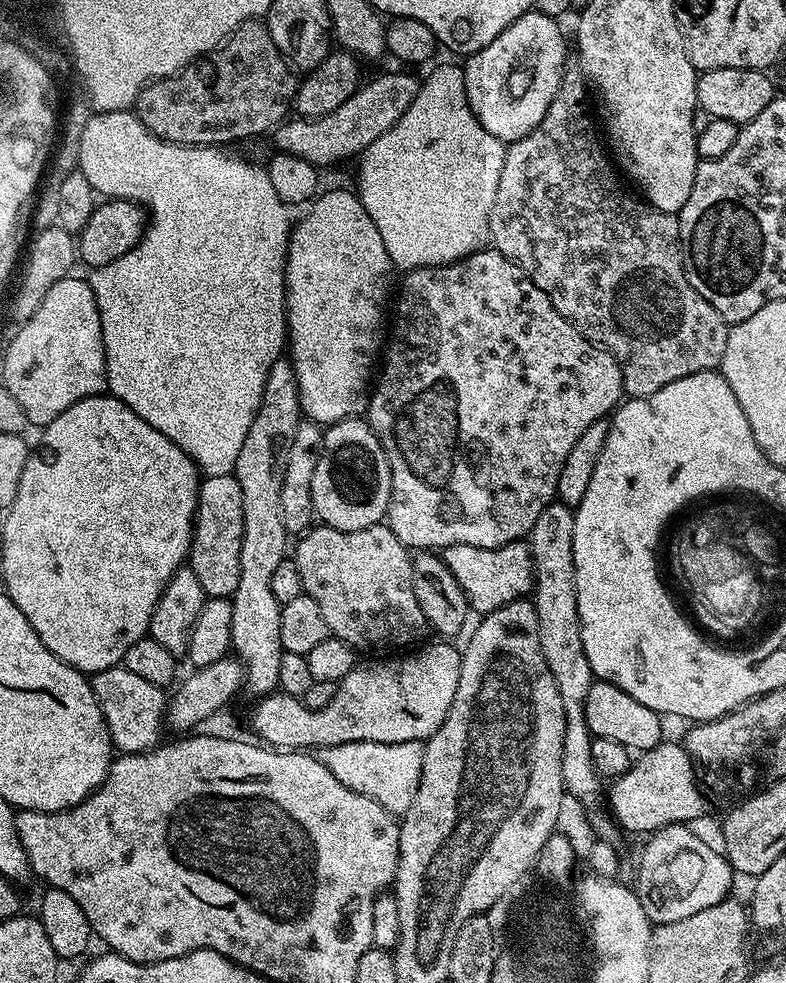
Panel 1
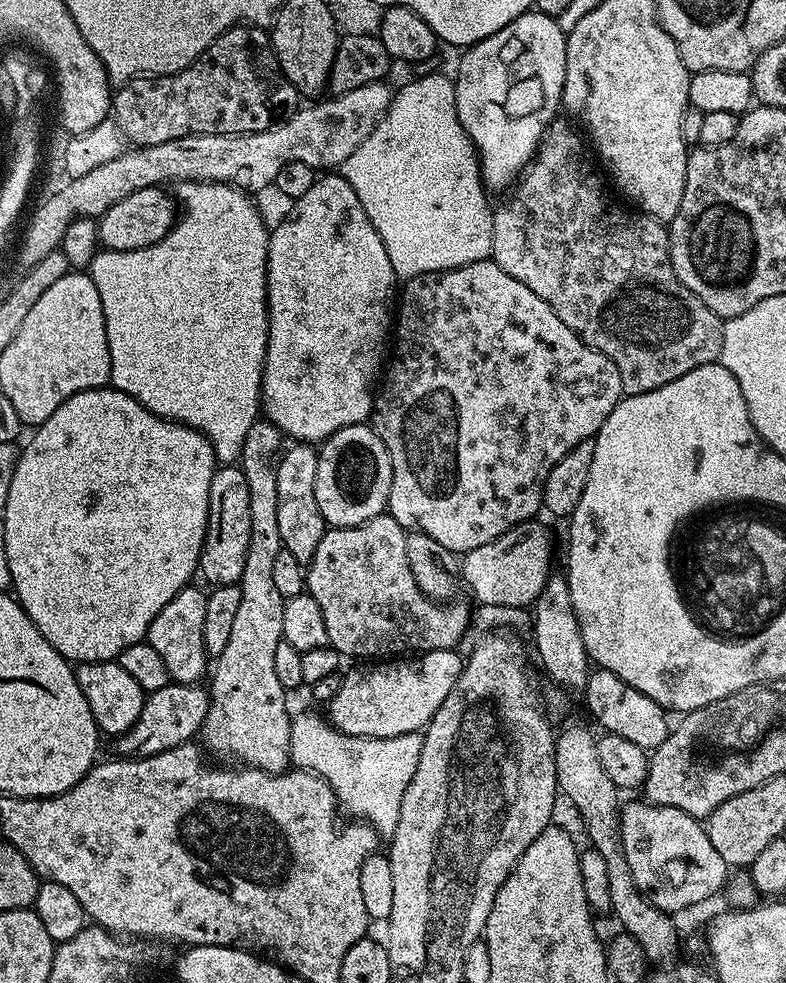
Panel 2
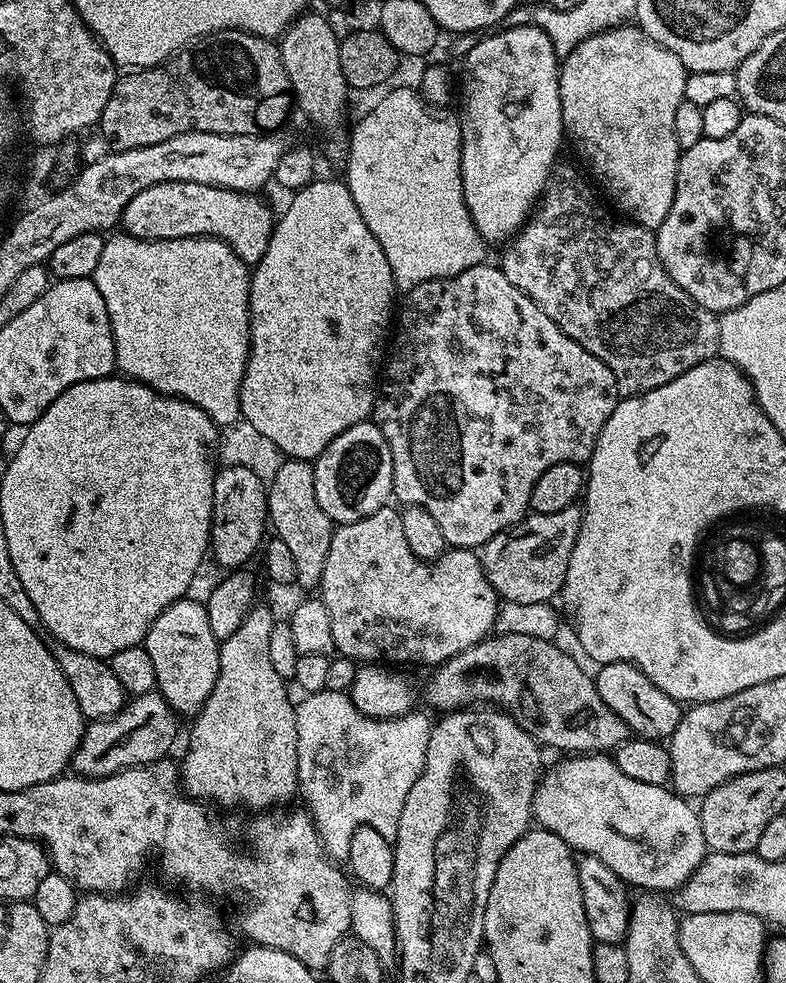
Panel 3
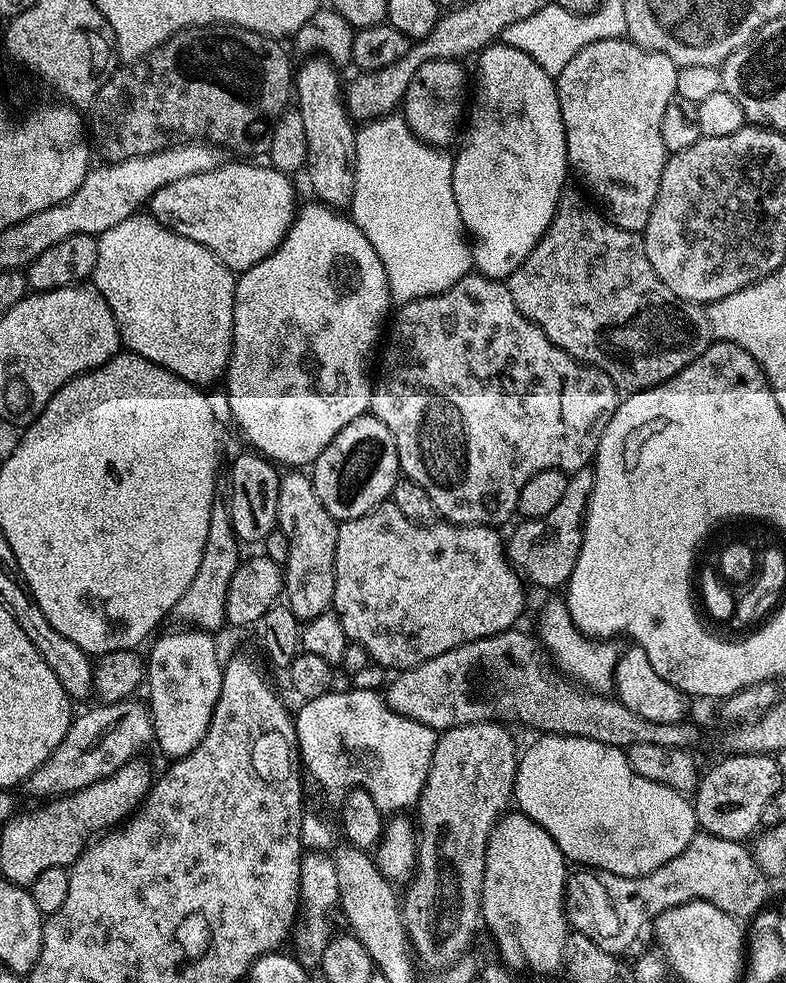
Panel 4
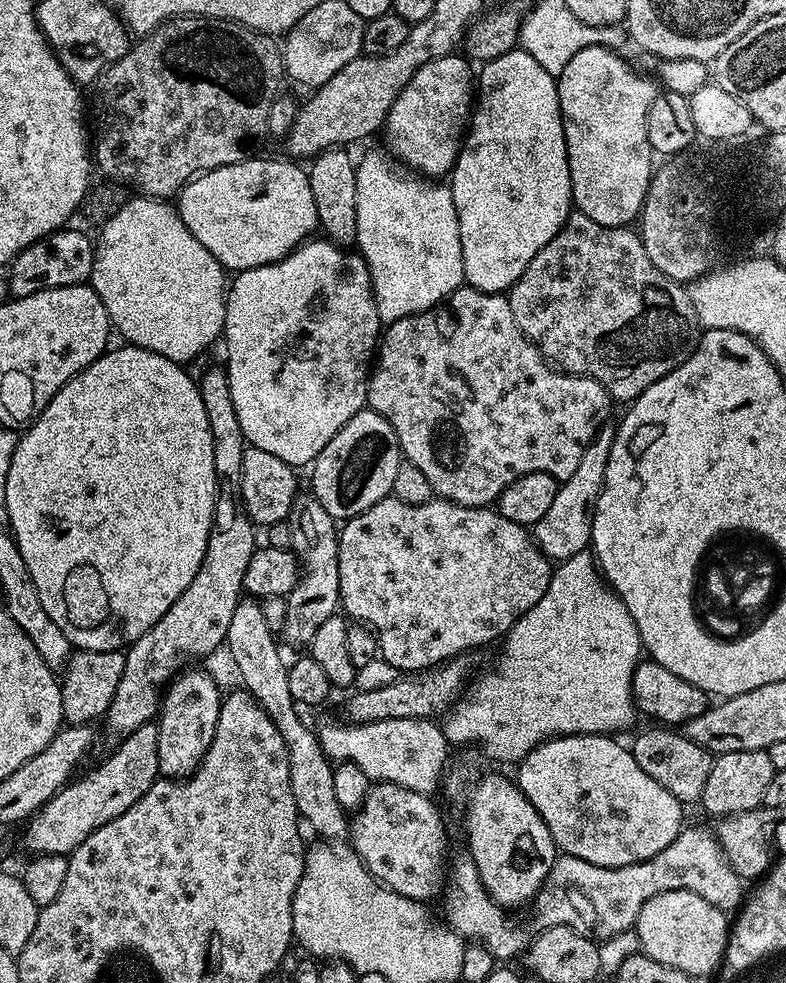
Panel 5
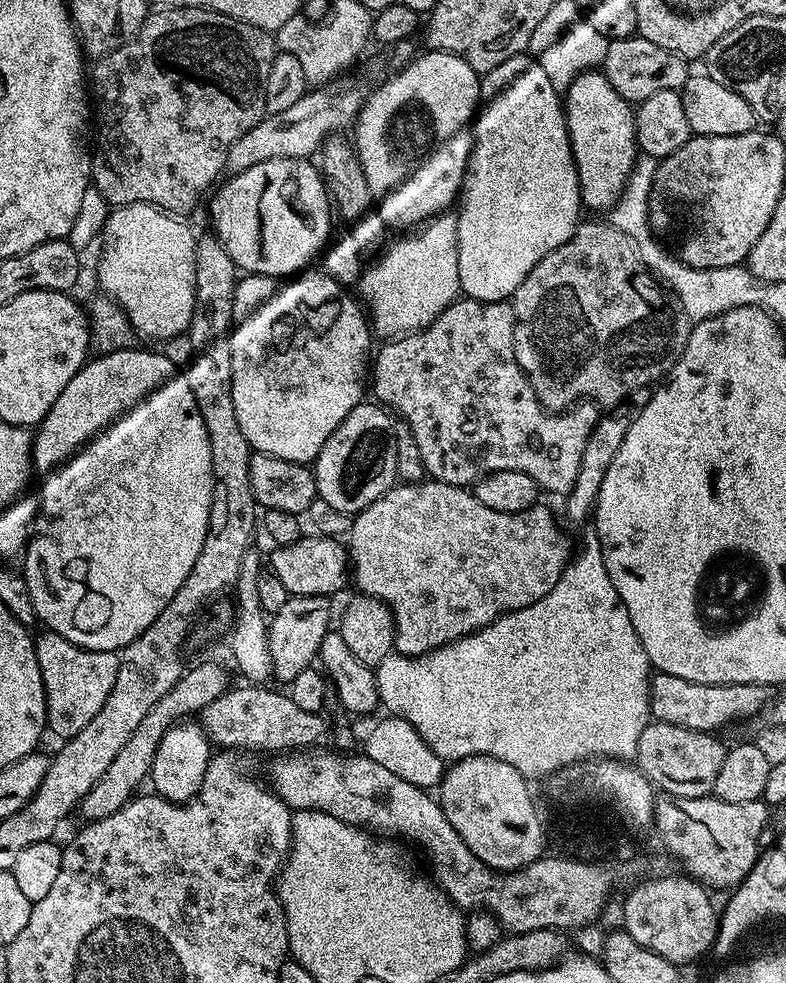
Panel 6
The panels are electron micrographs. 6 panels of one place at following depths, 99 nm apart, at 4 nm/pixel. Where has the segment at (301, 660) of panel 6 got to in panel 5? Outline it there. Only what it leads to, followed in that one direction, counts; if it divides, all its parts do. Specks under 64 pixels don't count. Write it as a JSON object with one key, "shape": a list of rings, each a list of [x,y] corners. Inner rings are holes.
{"shape":[[[311,494],[297,495],[292,504],[290,517],[292,526],[291,551],[296,553],[298,568],[302,575],[294,590],[286,597],[288,609],[284,623],[283,639],[292,644],[311,645],[314,633],[326,618],[337,615],[340,604],[340,579],[338,578],[338,524],[331,514]]]}

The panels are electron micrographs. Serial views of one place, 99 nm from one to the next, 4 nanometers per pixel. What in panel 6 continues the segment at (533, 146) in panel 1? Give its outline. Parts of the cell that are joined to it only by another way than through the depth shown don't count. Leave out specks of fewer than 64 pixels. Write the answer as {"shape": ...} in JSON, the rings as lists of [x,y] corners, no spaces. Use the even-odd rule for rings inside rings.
{"shape":[[[581,222],[577,224],[575,234],[566,242],[562,242],[562,246],[558,246],[558,250],[550,250],[550,254],[546,254],[546,258],[539,260],[534,266],[534,270],[530,270],[530,274],[526,274],[526,278],[510,298],[512,313],[516,319],[514,354],[518,358],[518,366],[526,374],[530,386],[536,392],[540,405],[547,408],[549,412],[563,412],[564,409],[571,408],[574,404],[588,401],[601,409],[612,410],[623,405],[631,397],[634,389],[655,385],[661,377],[671,372],[686,350],[686,342],[692,333],[693,321],[689,320],[675,296],[666,294],[666,292],[664,296],[663,291],[665,292],[665,289],[662,287],[661,281],[657,280],[648,271],[648,267],[640,261],[635,244],[626,234],[622,234],[622,230],[618,230],[611,222],[604,222],[604,224]]]}

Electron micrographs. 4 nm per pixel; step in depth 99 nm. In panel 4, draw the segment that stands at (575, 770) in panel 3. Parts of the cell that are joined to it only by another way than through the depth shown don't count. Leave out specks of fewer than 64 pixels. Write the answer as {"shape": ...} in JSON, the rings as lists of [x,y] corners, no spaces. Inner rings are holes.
{"shape":[[[540,734],[536,738],[537,740],[525,752],[523,749],[519,753],[516,781],[512,787],[514,804],[535,824],[542,826],[542,830],[546,830],[550,838],[554,838],[558,850],[562,850],[565,861],[572,863],[573,860],[573,865],[595,868],[597,872],[609,872],[619,876],[648,876],[654,870],[658,870],[658,866],[666,866],[666,862],[670,862],[672,858],[678,858],[678,854],[682,854],[682,850],[686,850],[686,846],[690,846],[690,842],[696,837],[698,825],[693,801],[685,793],[670,790],[670,786],[662,786],[662,782],[650,782],[650,778],[642,778],[642,774],[638,774],[630,766],[625,749],[596,742],[593,738],[578,736]]]}

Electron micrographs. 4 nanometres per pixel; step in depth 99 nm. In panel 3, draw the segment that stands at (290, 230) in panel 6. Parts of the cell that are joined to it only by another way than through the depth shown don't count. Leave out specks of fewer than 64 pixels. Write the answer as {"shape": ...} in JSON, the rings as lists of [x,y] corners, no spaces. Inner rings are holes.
{"shape":[[[162,182],[158,186],[150,186],[150,190],[142,190],[142,194],[134,194],[134,198],[130,198],[122,217],[122,228],[127,235],[139,240],[177,240],[178,238],[190,238],[191,236],[212,236],[216,240],[226,242],[230,246],[230,250],[234,250],[234,254],[238,254],[238,258],[242,258],[244,264],[254,266],[260,261],[262,254],[266,254],[266,246],[272,236],[274,227],[274,212],[272,216],[271,210],[258,197],[259,195],[250,192],[239,192],[238,190],[219,188],[218,186],[206,186],[202,182]]]}

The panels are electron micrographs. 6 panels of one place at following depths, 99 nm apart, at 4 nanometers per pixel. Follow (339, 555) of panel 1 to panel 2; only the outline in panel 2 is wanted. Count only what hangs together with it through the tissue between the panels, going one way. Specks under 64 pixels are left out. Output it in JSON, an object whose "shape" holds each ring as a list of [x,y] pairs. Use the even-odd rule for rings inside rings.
{"shape":[[[381,514],[370,518],[365,524],[355,524],[352,528],[329,527],[324,533],[322,542],[318,542],[318,550],[314,550],[314,558],[306,565],[306,591],[309,596],[318,602],[322,609],[322,619],[326,621],[326,634],[331,647],[340,653],[341,657],[364,656],[360,658],[396,658],[401,654],[419,654],[433,652],[434,650],[453,650],[463,639],[465,632],[470,627],[470,608],[457,602],[440,603],[432,600],[414,582],[414,574],[410,574],[410,562],[406,562],[406,530],[394,518]]]}

